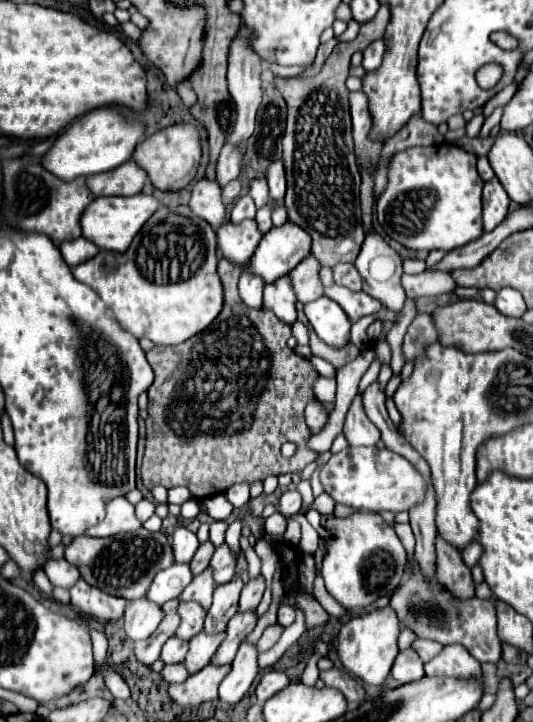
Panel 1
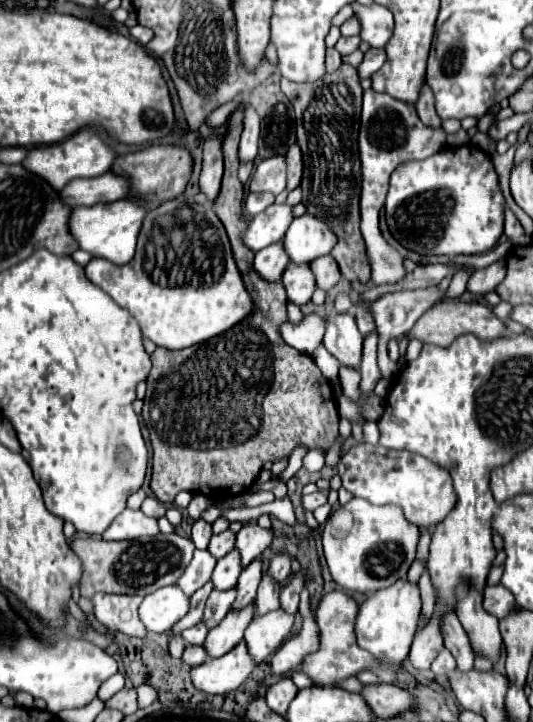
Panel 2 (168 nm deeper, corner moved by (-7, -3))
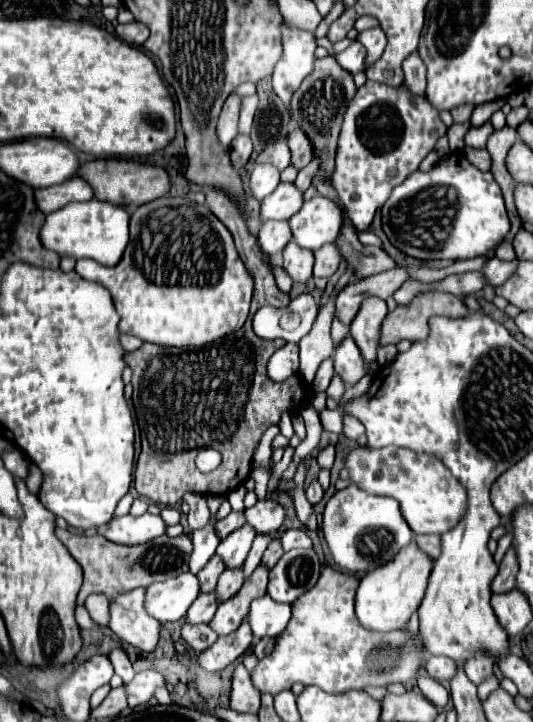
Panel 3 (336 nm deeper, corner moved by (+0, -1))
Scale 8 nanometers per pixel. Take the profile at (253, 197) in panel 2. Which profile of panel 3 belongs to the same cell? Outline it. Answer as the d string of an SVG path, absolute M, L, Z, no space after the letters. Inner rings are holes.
M257 165L251 173L251 195L257 201L263 201L269 193L273 193L273 189L277 189L279 185L279 171L273 165Z

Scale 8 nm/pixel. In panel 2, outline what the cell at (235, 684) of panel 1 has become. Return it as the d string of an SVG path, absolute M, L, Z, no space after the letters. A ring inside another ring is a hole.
M276 609L254 617L246 627L244 635L244 641L254 661L260 663L270 653L274 653L288 637L292 625L294 625L294 615L286 613L284 609Z

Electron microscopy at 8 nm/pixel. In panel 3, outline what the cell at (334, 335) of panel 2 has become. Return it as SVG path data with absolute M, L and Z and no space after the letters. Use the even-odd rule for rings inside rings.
M345 337L337 345L337 349L333 351L333 363L335 363L335 371L341 375L341 379L347 387L355 385L365 375L363 357L351 337Z

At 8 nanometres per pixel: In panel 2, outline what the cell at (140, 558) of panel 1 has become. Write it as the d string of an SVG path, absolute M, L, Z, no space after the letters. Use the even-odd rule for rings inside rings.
M176 533L156 537L144 537L134 541L104 541L104 539L74 539L72 551L84 565L80 581L80 595L92 599L94 593L126 593L126 595L148 595L160 587L172 585L188 567L194 543Z

